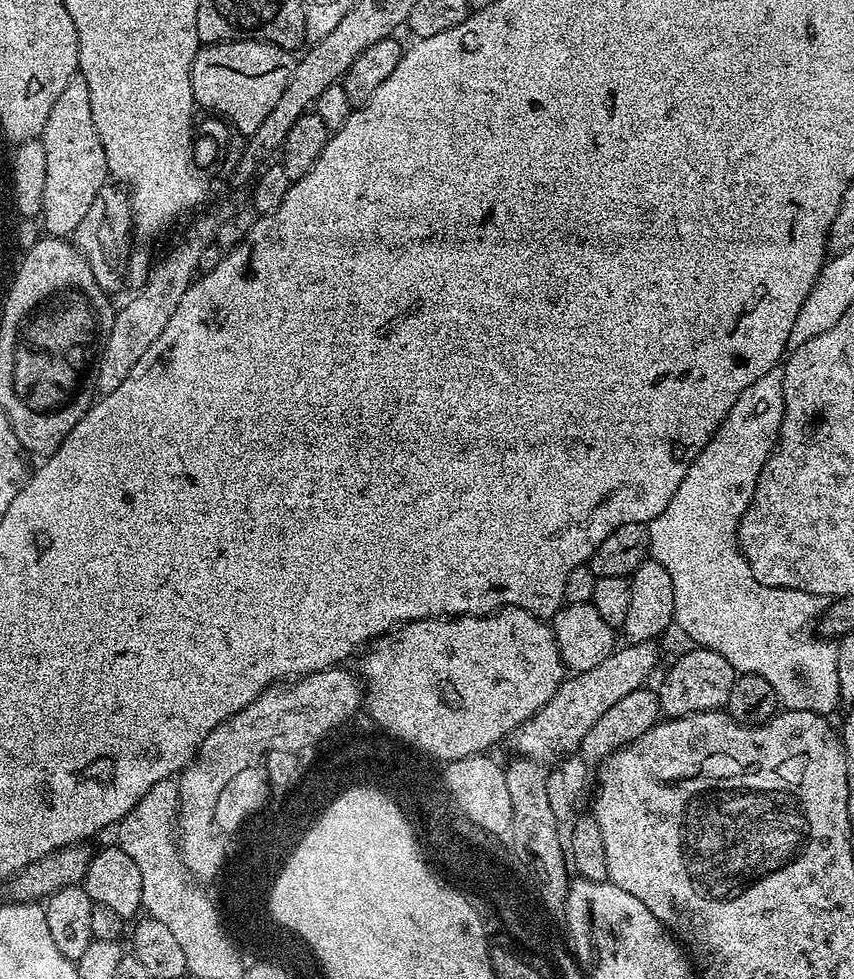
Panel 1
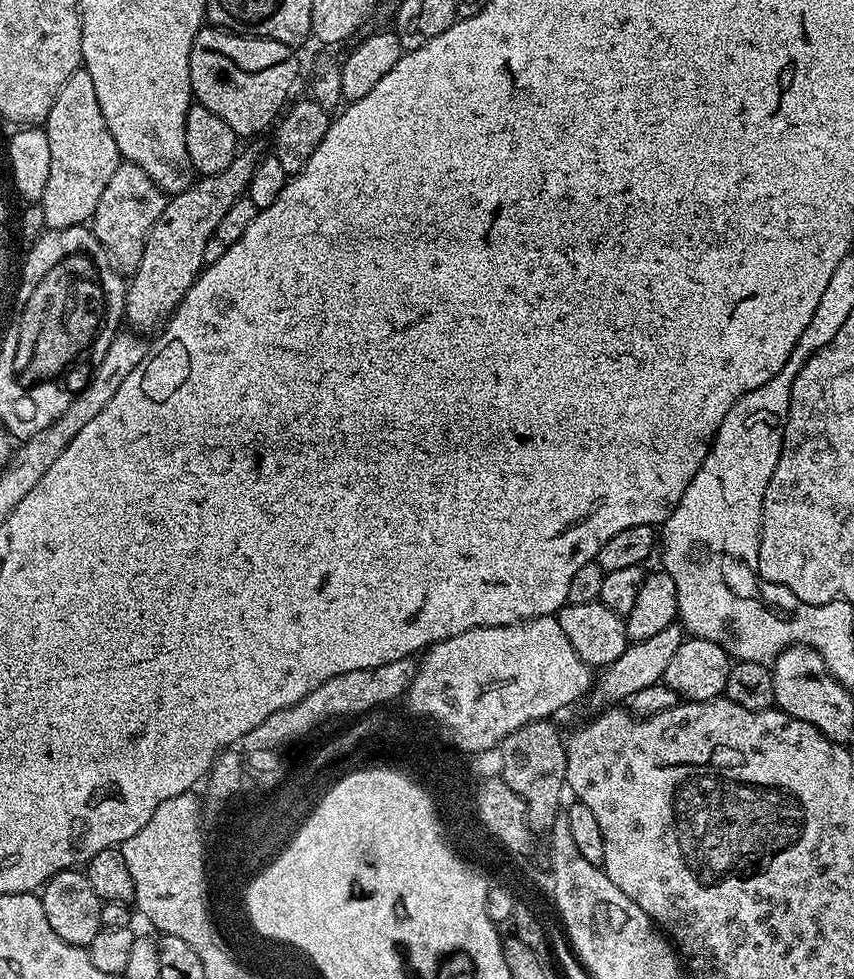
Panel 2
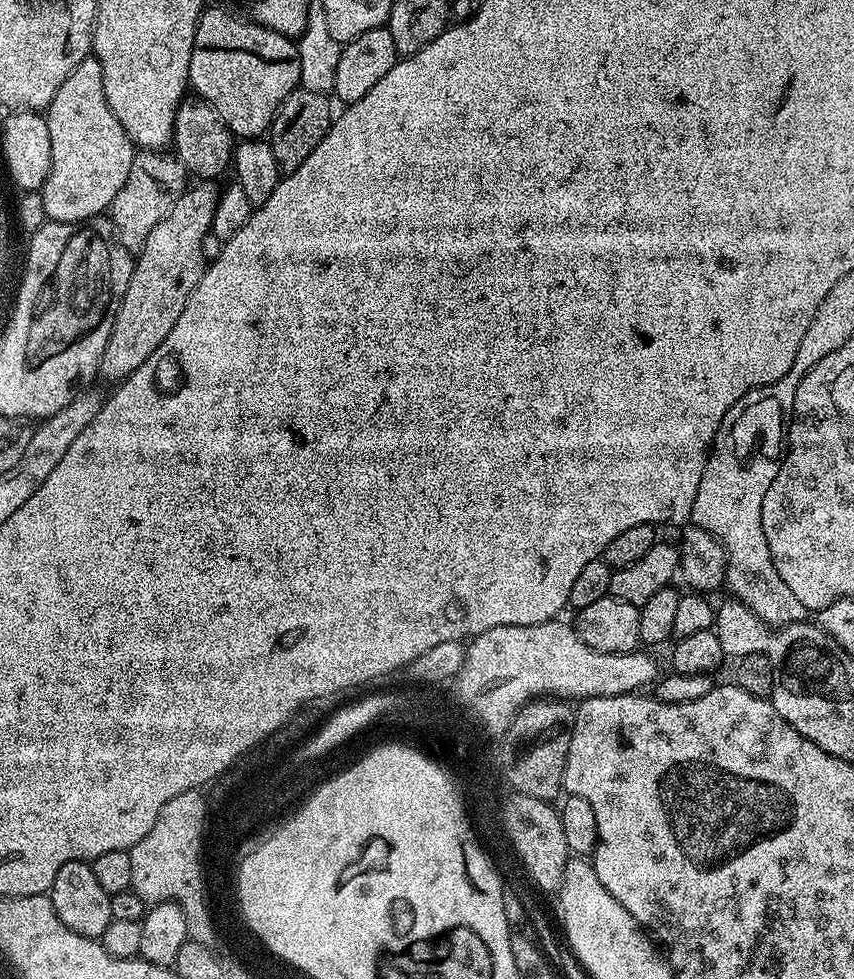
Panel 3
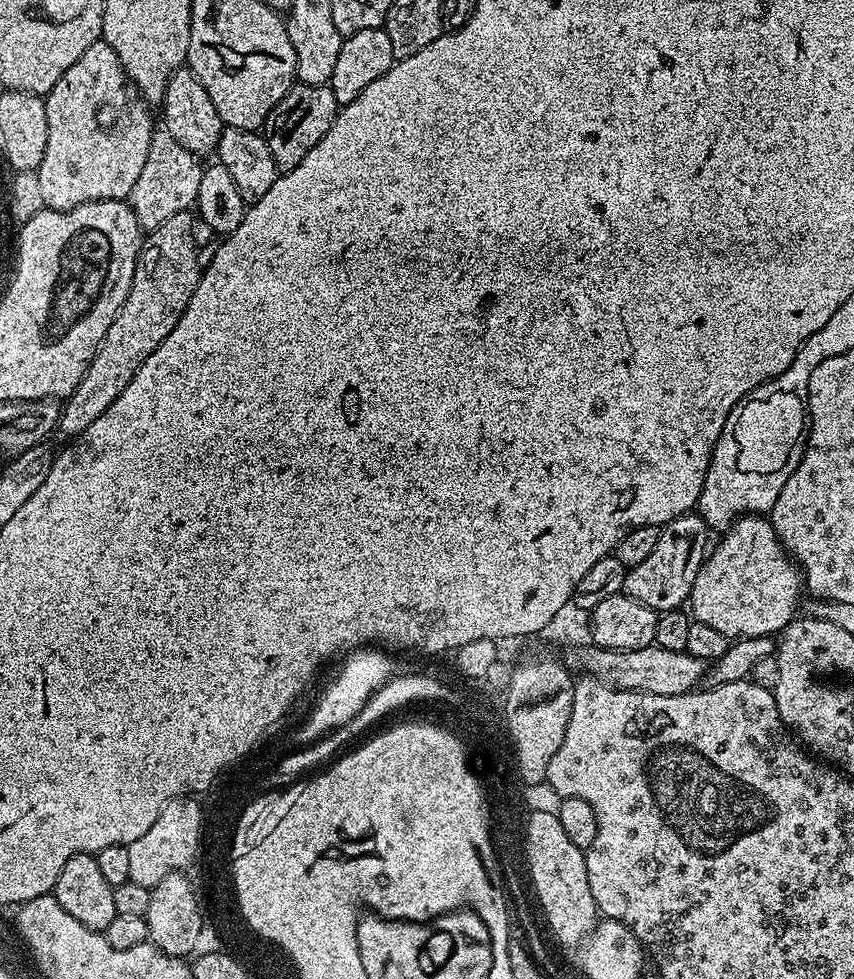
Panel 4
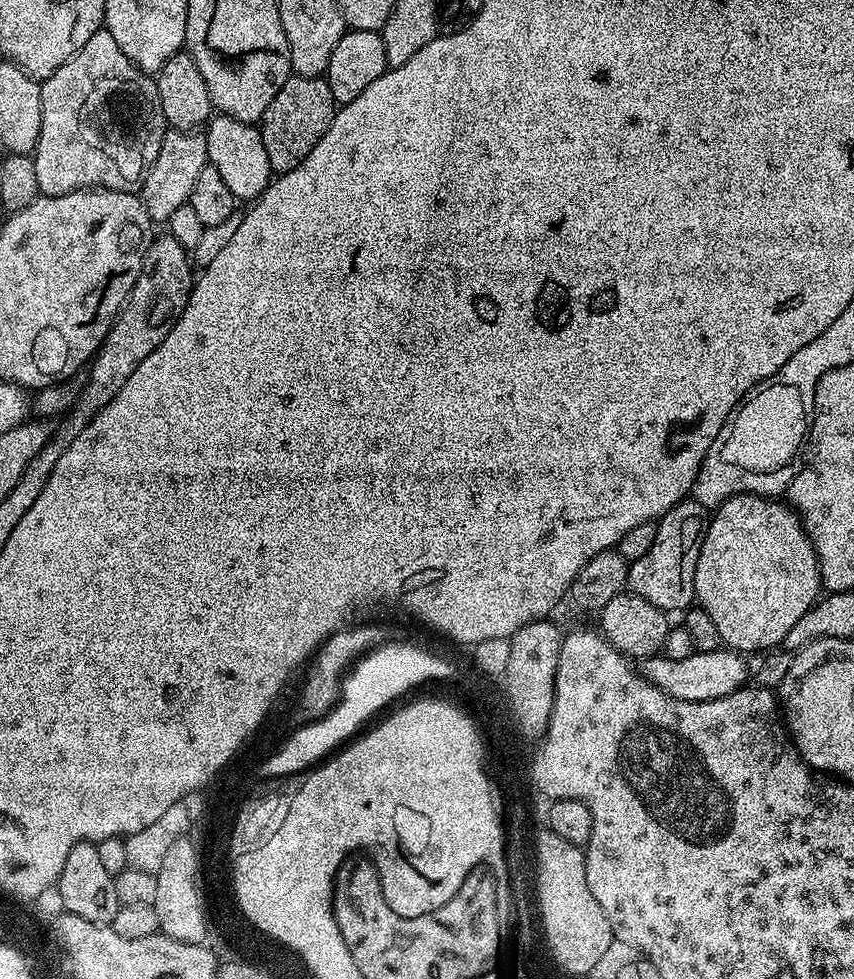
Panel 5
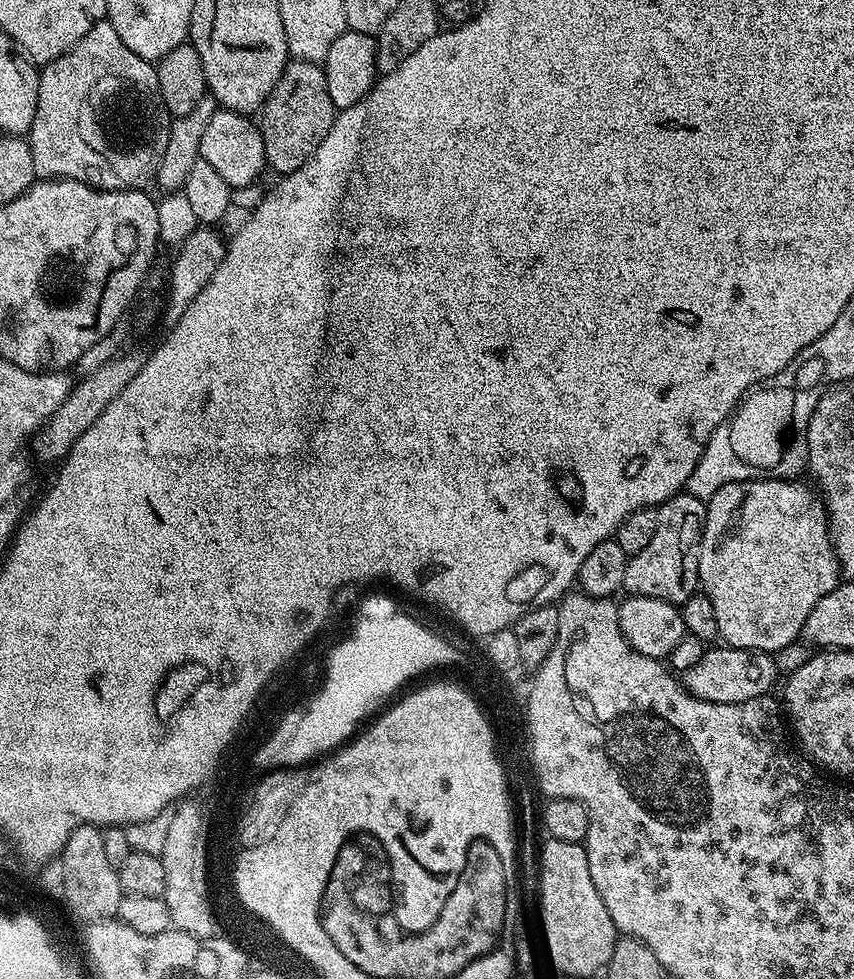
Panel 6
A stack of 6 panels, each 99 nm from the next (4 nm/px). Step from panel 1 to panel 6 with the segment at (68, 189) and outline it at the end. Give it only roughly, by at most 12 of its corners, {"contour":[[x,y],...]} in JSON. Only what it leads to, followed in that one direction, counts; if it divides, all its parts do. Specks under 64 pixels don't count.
{"contour":[[108,19],[43,65],[40,180],[144,190],[166,154],[153,61]]}

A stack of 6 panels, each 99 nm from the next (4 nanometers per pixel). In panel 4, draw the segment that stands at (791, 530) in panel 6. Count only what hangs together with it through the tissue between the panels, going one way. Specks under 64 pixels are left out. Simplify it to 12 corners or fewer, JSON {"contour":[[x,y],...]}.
{"contour":[[771,519],[733,520],[686,601],[729,641],[775,637],[802,573]]}

